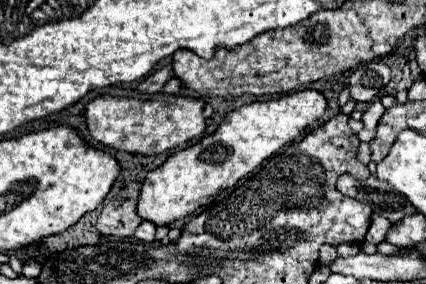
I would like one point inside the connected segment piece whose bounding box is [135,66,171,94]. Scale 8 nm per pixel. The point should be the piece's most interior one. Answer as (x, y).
(154, 83)

